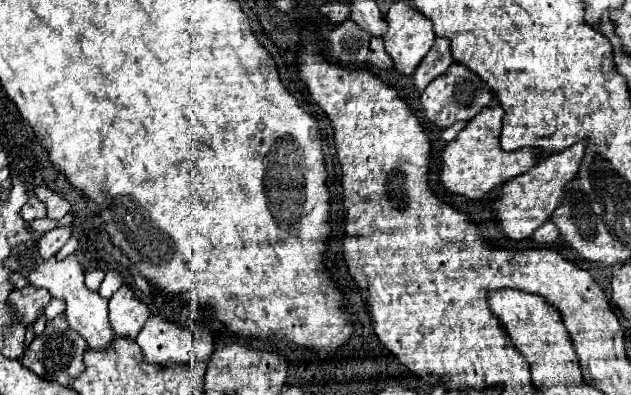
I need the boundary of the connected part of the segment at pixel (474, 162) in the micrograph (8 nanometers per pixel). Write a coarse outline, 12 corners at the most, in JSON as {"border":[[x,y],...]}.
{"border":[[484,108],[444,148],[442,184],[482,198],[528,172],[538,148],[500,146],[504,110]]}

